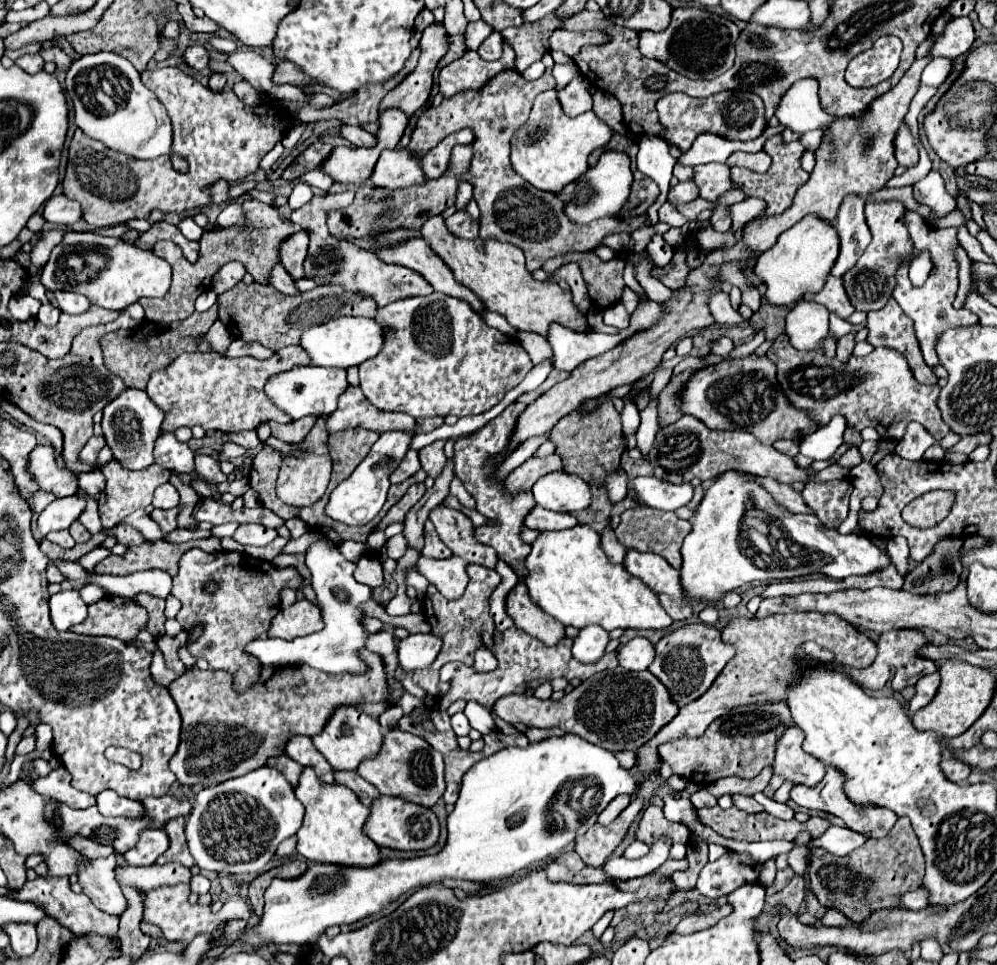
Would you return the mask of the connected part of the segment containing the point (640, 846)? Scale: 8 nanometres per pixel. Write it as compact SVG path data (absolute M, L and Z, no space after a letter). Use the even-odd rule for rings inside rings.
M635 841L635 843L631 843L631 845L625 849L623 855L625 855L627 859L639 859L639 857L647 855L647 843L643 843L643 841Z

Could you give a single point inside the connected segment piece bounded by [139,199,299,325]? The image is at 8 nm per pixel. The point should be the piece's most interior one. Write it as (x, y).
(257, 247)

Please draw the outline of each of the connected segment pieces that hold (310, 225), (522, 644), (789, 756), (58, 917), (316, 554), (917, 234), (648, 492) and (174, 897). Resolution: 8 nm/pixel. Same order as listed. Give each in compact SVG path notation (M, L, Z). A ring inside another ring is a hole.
M335 193L325 197L313 197L309 203L299 207L291 213L291 221L307 229L309 233L309 257L305 263L307 277L317 281L319 285L343 285L349 291L373 297L379 307L385 307L387 303L393 303L403 297L415 297L415 295L431 295L433 287L423 279L423 275L401 267L401 265L389 265L381 261L371 251L363 251L355 247L351 241L335 241L327 231L327 209L339 209L347 207L353 199L353 193Z
M511 627L507 631L503 631L499 637L493 637L493 649L491 649L499 661L497 669L491 673L479 673L473 667L465 667L463 663L447 663L447 667L443 667L441 671L441 681L449 683L449 691L443 695L443 699L439 701L441 709L447 709L451 703L455 703L457 699L467 699L467 701L477 701L481 703L485 709L491 711L491 703L495 703L495 699L509 695L509 693L525 693L527 689L537 689L541 683L551 681L555 677L565 677L565 679L589 679L591 675L605 671L605 669L615 669L617 667L617 657L615 651L613 653L605 653L597 663L579 663L573 655L571 655L571 639L563 637L557 645L547 647L545 643L533 639L531 635L527 635L525 631Z
M789 727L779 739L779 747L775 753L775 773L785 777L787 781L801 783L807 787L815 787L825 777L825 767L815 757L803 751L805 733L799 727Z
M37 877L33 881L27 881L21 889L7 893L7 897L15 899L15 901L29 901L35 905L41 905L45 915L55 919L59 925L63 925L65 929L69 929L73 935L83 935L83 933L97 933L97 935L117 935L117 927L119 927L119 919L115 919L113 915L107 915L103 911L99 911L83 893L73 893L71 885L67 881L67 877L55 877L55 879L45 879L45 877Z
M315 541L305 551L305 563L311 571L311 583L317 593L317 601L321 607L325 627L321 631L317 631L315 635L299 637L293 641L259 637L245 647L245 653L257 657L259 663L263 663L263 665L305 663L305 665L321 669L325 673L363 673L363 671L367 671L367 665L359 659L359 651L365 649L365 641L367 641L369 633L361 625L363 613L359 611L359 605L371 599L371 593L373 593L371 587L361 585L353 579L355 563L345 559L337 545L329 545L325 541Z
M909 211L905 215L905 223L907 223L907 229L909 229L909 233L913 237L915 253L921 253L923 249L931 251L933 273L929 275L929 279L925 281L923 287L915 289L915 287L911 287L911 281L907 277L909 261L903 263L903 267L899 267L899 271L897 271L897 287L893 291L893 299L915 321L915 333L917 333L917 339L921 343L921 351L923 351L925 363L929 367L937 367L939 365L939 357L935 353L935 345L937 345L939 337L951 327L975 325L977 323L977 315L971 313L969 309L953 309L953 299L955 299L955 293L957 293L957 271L959 271L959 263L955 261L955 229L933 229L915 211Z
M637 477L629 481L629 489L639 495L647 505L661 511L675 511L693 499L693 485L679 483L673 485L657 477Z
M165 885L165 887L157 887L157 889L149 891L145 901L143 901L145 909L143 909L143 919L141 921L157 925L163 931L167 941L181 941L187 947L199 933L213 935L213 931L221 923L229 923L233 919L249 919L249 915L251 915L249 907L247 907L247 903L243 899L231 899L231 901L227 901L223 905L221 911L213 913L209 907L191 905L189 903L189 893L191 893L189 885L175 885L175 887Z

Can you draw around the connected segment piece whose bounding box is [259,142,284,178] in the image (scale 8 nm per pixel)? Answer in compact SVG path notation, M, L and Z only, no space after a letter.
M281 142L277 143L275 147L267 153L265 157L260 162L259 167L262 168L266 175L267 178L270 177L270 175L273 173L273 168L272 165L278 160L278 158L282 155L284 151L284 147Z

